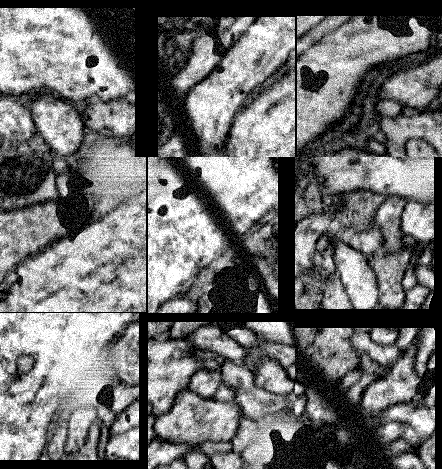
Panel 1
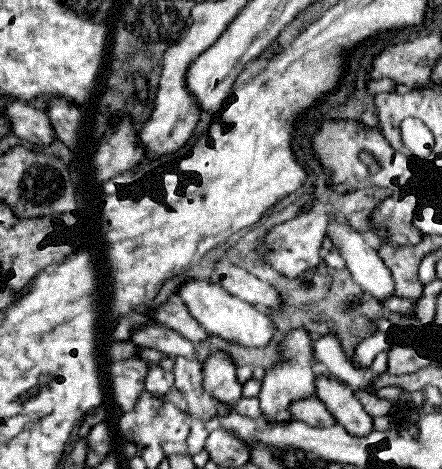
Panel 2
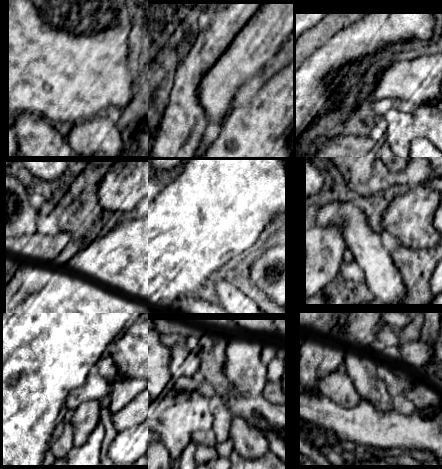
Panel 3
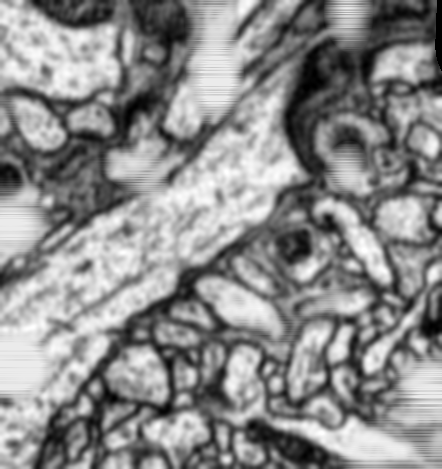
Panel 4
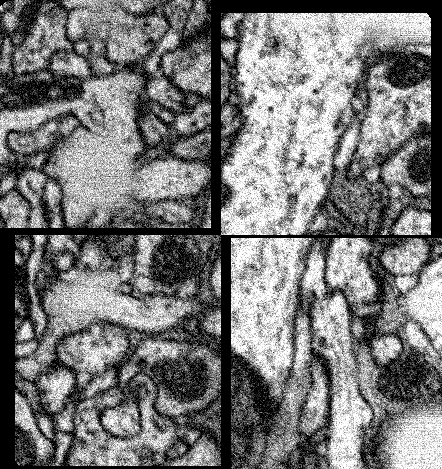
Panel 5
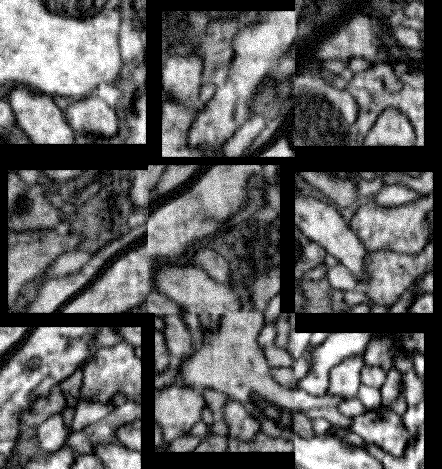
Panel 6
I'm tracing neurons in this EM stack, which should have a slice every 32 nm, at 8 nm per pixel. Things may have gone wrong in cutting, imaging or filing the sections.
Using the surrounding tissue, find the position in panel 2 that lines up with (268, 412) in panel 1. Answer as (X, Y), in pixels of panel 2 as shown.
(216, 418)

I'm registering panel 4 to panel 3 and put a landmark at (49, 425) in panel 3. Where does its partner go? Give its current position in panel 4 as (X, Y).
(42, 442)

